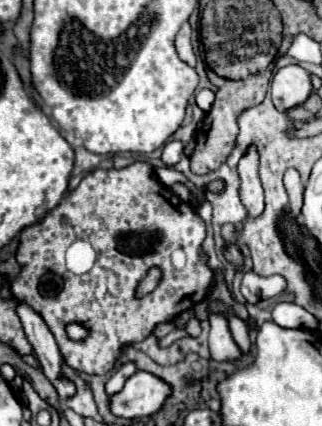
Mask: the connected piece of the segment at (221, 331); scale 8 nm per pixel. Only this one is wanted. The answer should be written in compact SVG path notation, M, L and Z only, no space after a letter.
M209 314L211 322L211 334L209 334L209 348L211 348L211 360L215 362L225 362L239 358L239 348L233 342L233 336L229 332L225 316L219 314Z

